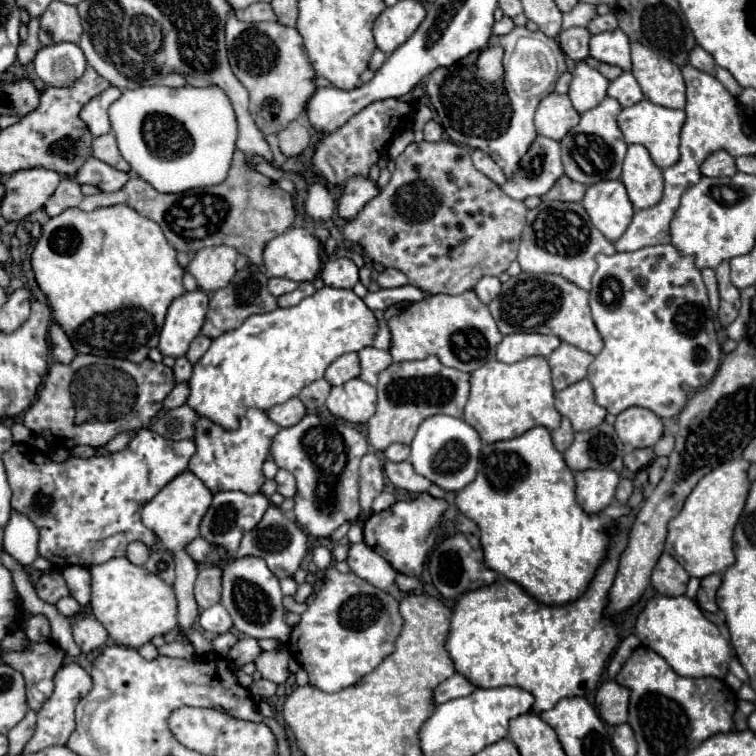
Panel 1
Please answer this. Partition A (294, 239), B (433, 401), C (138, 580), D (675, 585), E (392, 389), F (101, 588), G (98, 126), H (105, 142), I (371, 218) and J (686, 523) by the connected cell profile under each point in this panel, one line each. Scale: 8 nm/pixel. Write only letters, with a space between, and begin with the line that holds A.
A
B E
C F
D
G
H
I
J

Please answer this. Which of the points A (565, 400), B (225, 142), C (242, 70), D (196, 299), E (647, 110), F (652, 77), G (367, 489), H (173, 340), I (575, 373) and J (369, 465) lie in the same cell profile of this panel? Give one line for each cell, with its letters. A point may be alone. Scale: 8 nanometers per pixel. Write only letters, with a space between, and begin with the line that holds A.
A
B
C
D H
E
F
G J
I

